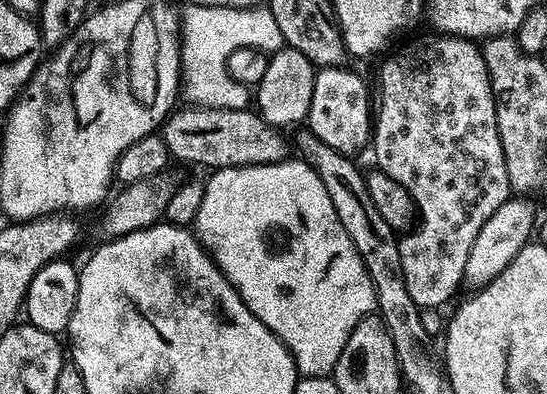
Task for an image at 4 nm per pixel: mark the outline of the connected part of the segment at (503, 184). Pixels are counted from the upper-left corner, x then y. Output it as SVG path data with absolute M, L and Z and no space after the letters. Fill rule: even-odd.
M430 34L405 44L396 55L384 61L379 71L383 104L377 107L373 141L378 159L386 162L385 170L389 177L405 185L418 214L427 223L427 231L423 231L423 235L411 231L415 239L408 239L406 235L402 237L407 243L399 239L405 289L409 289L409 297L413 297L421 309L439 309L443 307L442 303L456 298L457 291L451 288L451 283L464 282L463 270L477 233L512 194L509 173L505 169L505 153L497 133L495 94L491 91L491 78L480 44L457 35ZM451 231L459 231L463 247L423 247L431 235L435 235L435 239L443 239L443 243L451 243L451 239L455 239Z

